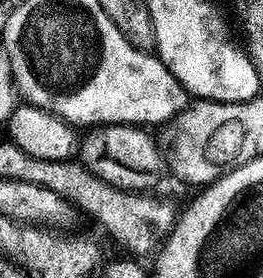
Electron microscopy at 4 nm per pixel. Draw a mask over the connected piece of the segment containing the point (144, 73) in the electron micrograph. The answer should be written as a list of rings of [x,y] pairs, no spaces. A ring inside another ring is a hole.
[[[105,33],[105,69],[101,69],[101,77],[97,77],[85,93],[77,93],[77,97],[69,97],[69,101],[53,101],[52,112],[75,127],[153,127],[149,125],[172,122],[186,108],[185,89],[175,80],[164,61],[148,53],[140,53],[121,33]]]

